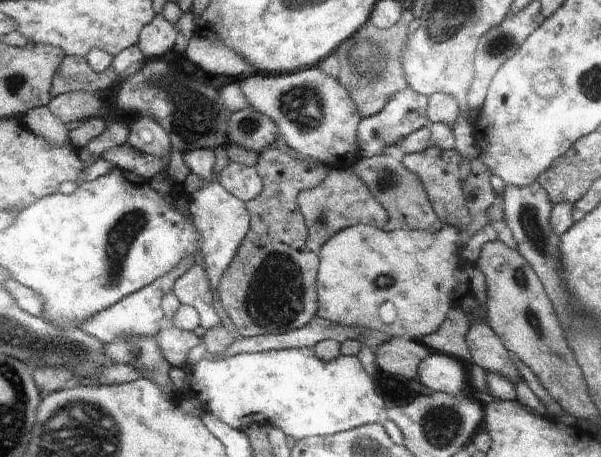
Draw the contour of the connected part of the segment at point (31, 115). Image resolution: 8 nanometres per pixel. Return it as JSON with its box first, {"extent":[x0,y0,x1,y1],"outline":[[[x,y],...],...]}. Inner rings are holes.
{"extent":[19,106,70,146],"outline":[[[47,106],[28,110],[19,120],[37,136],[45,138],[53,146],[65,146],[70,144],[68,138],[69,128],[57,116],[51,114]]]}

